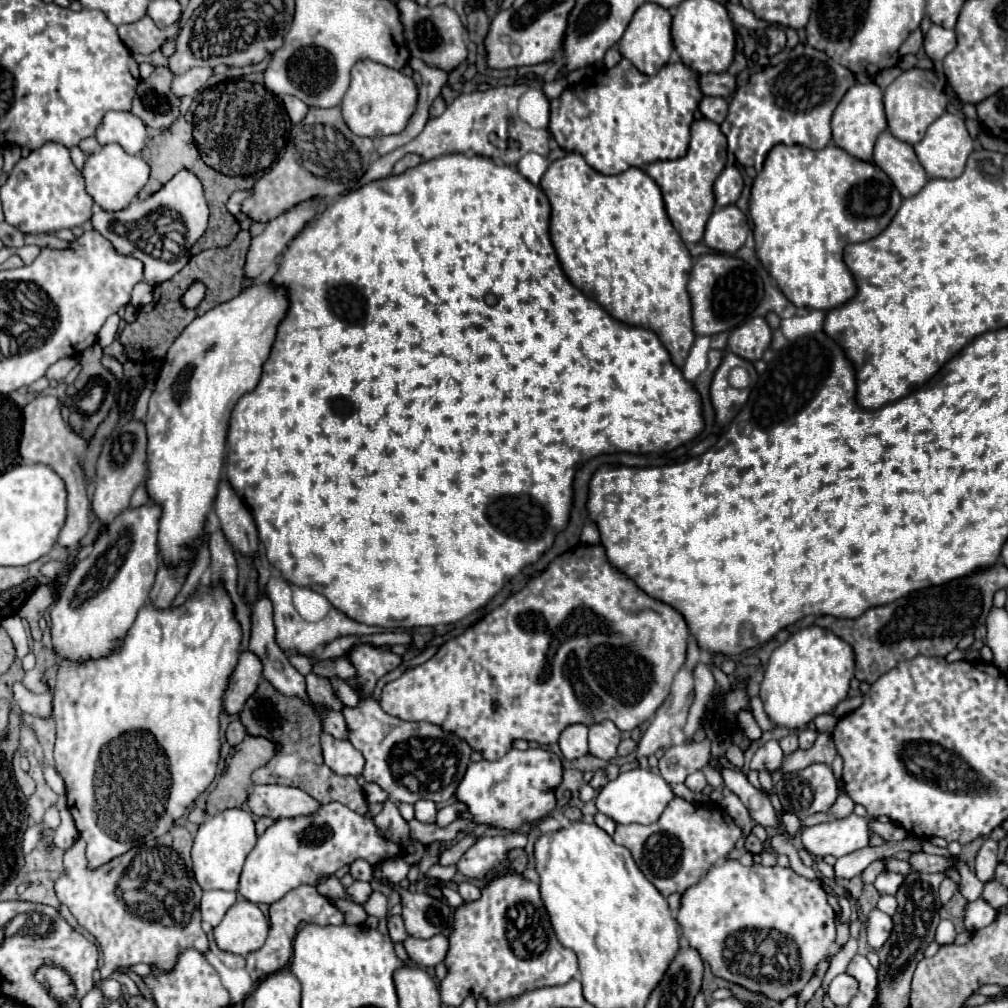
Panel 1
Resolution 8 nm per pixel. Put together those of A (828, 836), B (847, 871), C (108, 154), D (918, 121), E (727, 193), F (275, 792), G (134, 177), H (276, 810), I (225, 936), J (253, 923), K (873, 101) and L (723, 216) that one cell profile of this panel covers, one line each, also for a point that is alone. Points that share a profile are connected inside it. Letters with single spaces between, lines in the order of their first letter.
A
B
C G
D
E
F H
I J
K
L

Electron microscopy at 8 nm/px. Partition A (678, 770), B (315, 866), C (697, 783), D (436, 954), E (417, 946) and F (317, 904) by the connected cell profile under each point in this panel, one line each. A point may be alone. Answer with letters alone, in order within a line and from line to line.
A
B
C
D E
F

